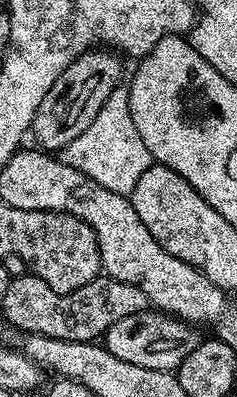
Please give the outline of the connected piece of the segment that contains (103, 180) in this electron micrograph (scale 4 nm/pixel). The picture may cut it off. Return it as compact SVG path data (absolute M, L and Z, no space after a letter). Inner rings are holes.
M118 86L111 90L111 98L103 102L103 110L95 114L95 122L75 138L67 147L60 149L59 159L67 166L75 166L87 178L99 182L99 186L107 186L107 190L115 190L115 194L128 196L135 190L143 172L154 164L153 155L143 146L143 138L139 138L139 130L135 126L135 118L131 118L131 98L129 89Z

